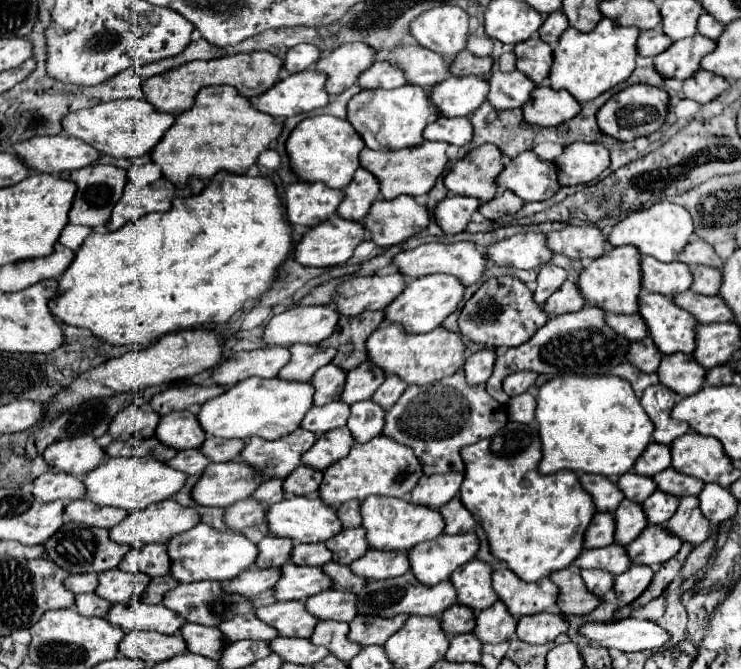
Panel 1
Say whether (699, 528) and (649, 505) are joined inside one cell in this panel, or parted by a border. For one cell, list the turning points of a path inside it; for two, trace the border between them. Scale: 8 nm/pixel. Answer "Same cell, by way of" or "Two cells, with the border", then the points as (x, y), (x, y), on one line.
Two cells, with the border (664, 526), (664, 524), (667, 523), (667, 521), (671, 519), (671, 517), (673, 517), (673, 515), (677, 512), (680, 500)

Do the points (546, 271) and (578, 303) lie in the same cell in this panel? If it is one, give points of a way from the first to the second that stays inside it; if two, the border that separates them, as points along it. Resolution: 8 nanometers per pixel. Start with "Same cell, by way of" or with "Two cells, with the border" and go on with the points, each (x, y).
Two cells, with the border (542, 306), (569, 279)

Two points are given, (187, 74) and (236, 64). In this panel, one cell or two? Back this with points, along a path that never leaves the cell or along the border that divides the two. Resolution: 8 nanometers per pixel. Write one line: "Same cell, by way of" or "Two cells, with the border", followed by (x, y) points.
Same cell, by way of (212, 80)

